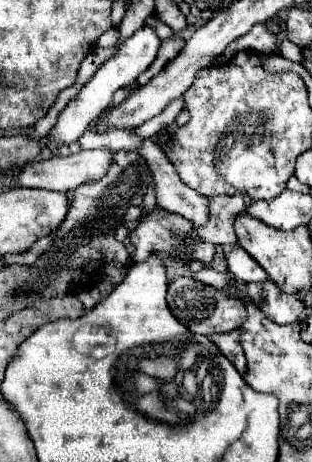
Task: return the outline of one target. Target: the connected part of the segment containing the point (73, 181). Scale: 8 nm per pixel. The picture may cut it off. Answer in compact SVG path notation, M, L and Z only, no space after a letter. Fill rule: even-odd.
M99 148L99 150L81 150L77 154L69 154L69 156L51 156L49 160L41 160L35 164L27 164L19 176L17 182L19 186L25 188L43 188L43 190L55 190L55 192L67 192L67 190L75 190L81 184L87 182L97 182L101 180L113 160L113 150L111 148Z

